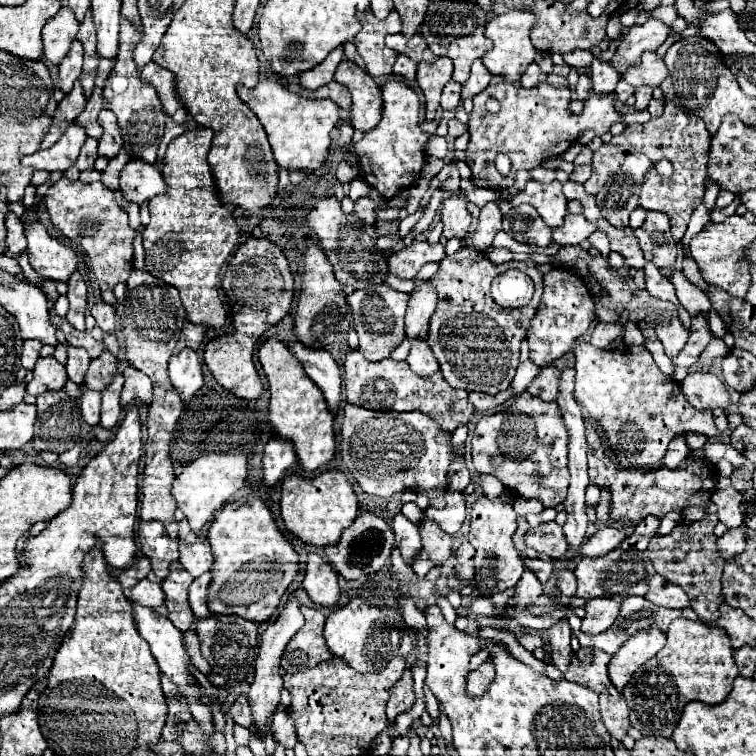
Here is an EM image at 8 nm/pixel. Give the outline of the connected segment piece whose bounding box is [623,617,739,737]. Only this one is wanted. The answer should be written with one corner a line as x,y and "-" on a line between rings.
685,617
675,619
667,629
665,647
649,659
623,689
623,697
629,705
629,721
641,735
671,737
687,703
701,701
719,705
731,693
737,675
729,637
721,629

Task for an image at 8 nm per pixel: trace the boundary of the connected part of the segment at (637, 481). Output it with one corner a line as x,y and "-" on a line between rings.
585,419
585,431
589,443
589,485
597,485
601,489
611,491
609,515
615,523
623,521
623,525
635,527
647,515
663,519
669,511
683,511
687,507
707,507
715,491
717,479
717,469
711,461
701,457
687,457
677,469
667,469
665,465
659,465
657,469
621,469
615,461
609,441
605,441
603,433
589,419

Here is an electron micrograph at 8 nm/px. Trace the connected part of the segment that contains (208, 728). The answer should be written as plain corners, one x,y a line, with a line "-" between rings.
131,603
131,605
133,605
133,621
135,621
135,625
137,625
137,631
139,631
139,635
149,643
151,653
153,653
153,657
155,657
155,661
157,661
161,673
165,673
165,675
187,695
189,709
191,709
195,721
203,727
203,733
205,733
207,737
211,737
211,735
213,735
213,729
215,729
215,725
213,725
213,715
211,715
209,705
197,701
199,683
197,683
197,679
191,675
191,671
189,671
189,667
187,667
187,663
189,663
191,659
189,659
189,655
187,655
187,651
185,651
185,645
183,645
183,633
181,633
167,617
155,613
155,609
145,609
143,605
137,605
137,603

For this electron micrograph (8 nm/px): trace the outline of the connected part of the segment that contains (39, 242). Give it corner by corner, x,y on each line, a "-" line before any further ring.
33,221
25,225
27,255
29,265
45,279
67,281
77,269
77,255
71,247
61,245
57,239
49,237
43,223

